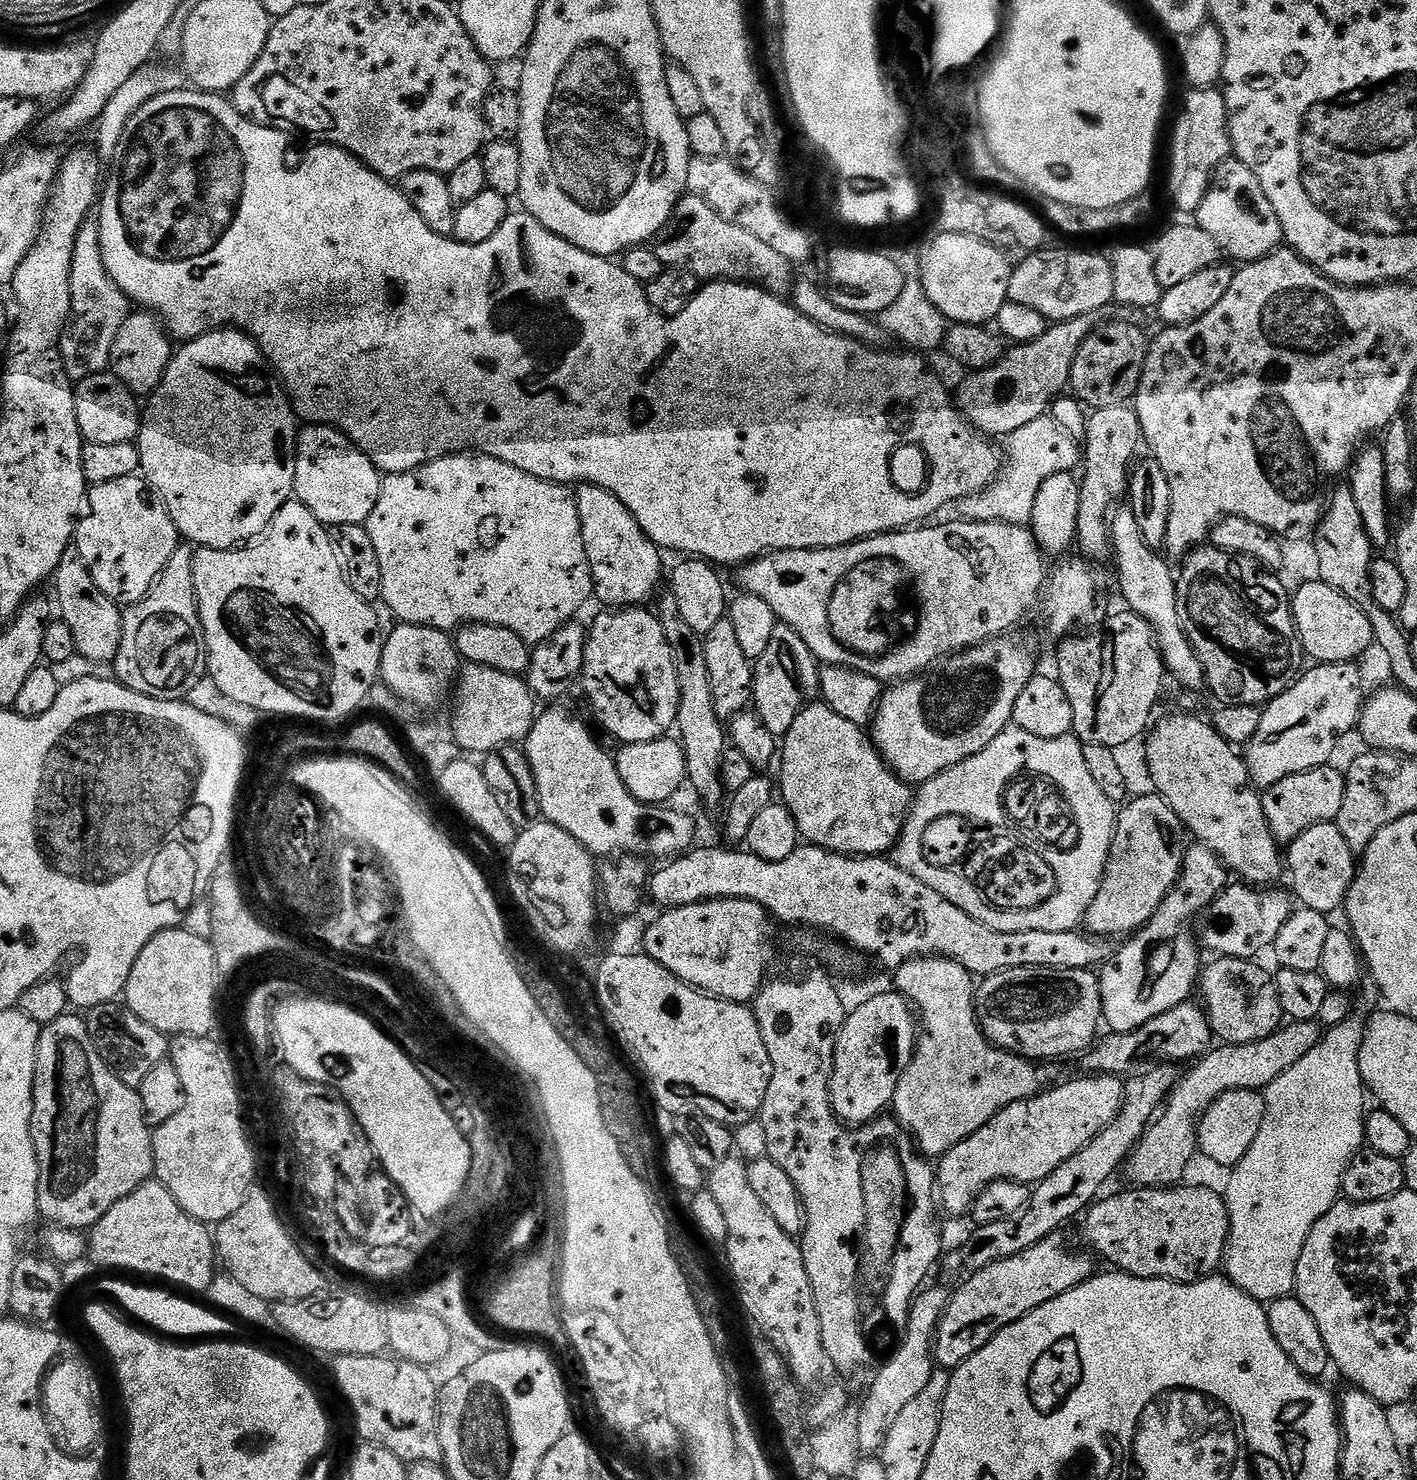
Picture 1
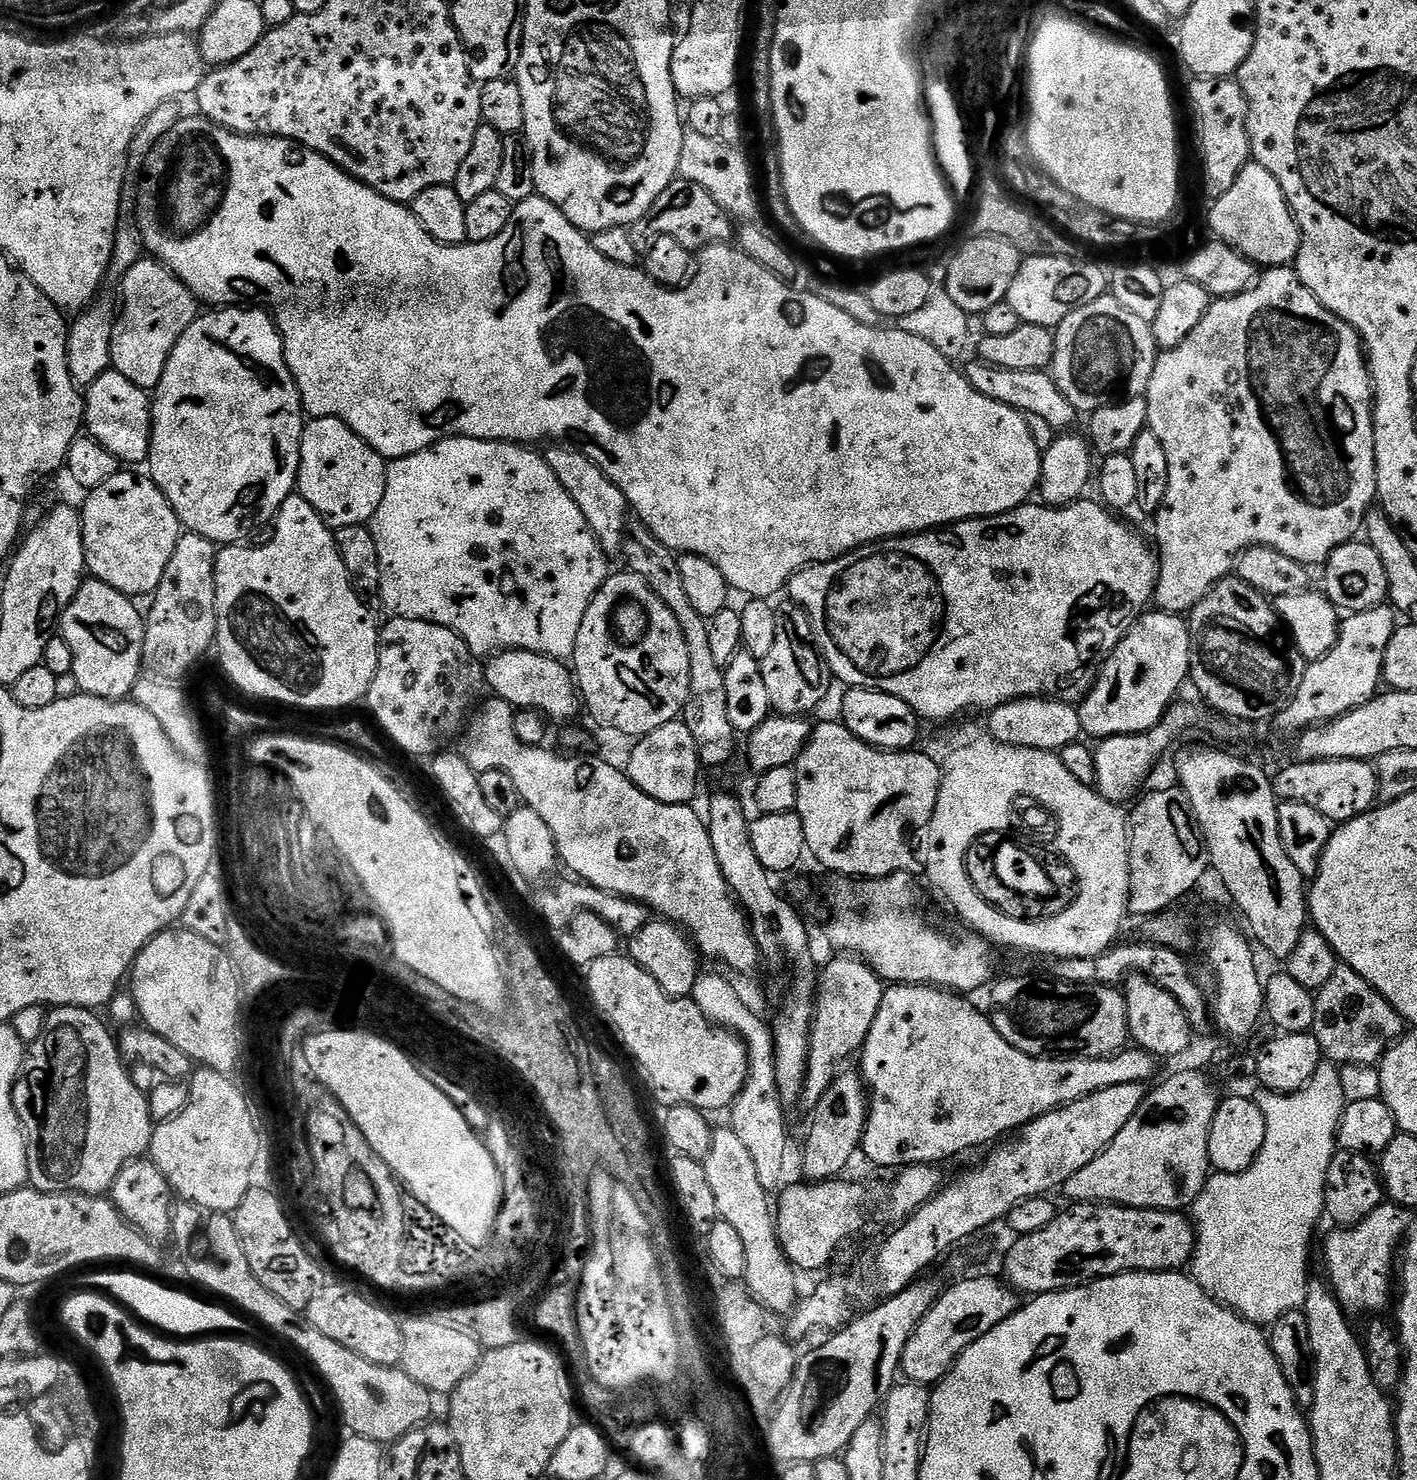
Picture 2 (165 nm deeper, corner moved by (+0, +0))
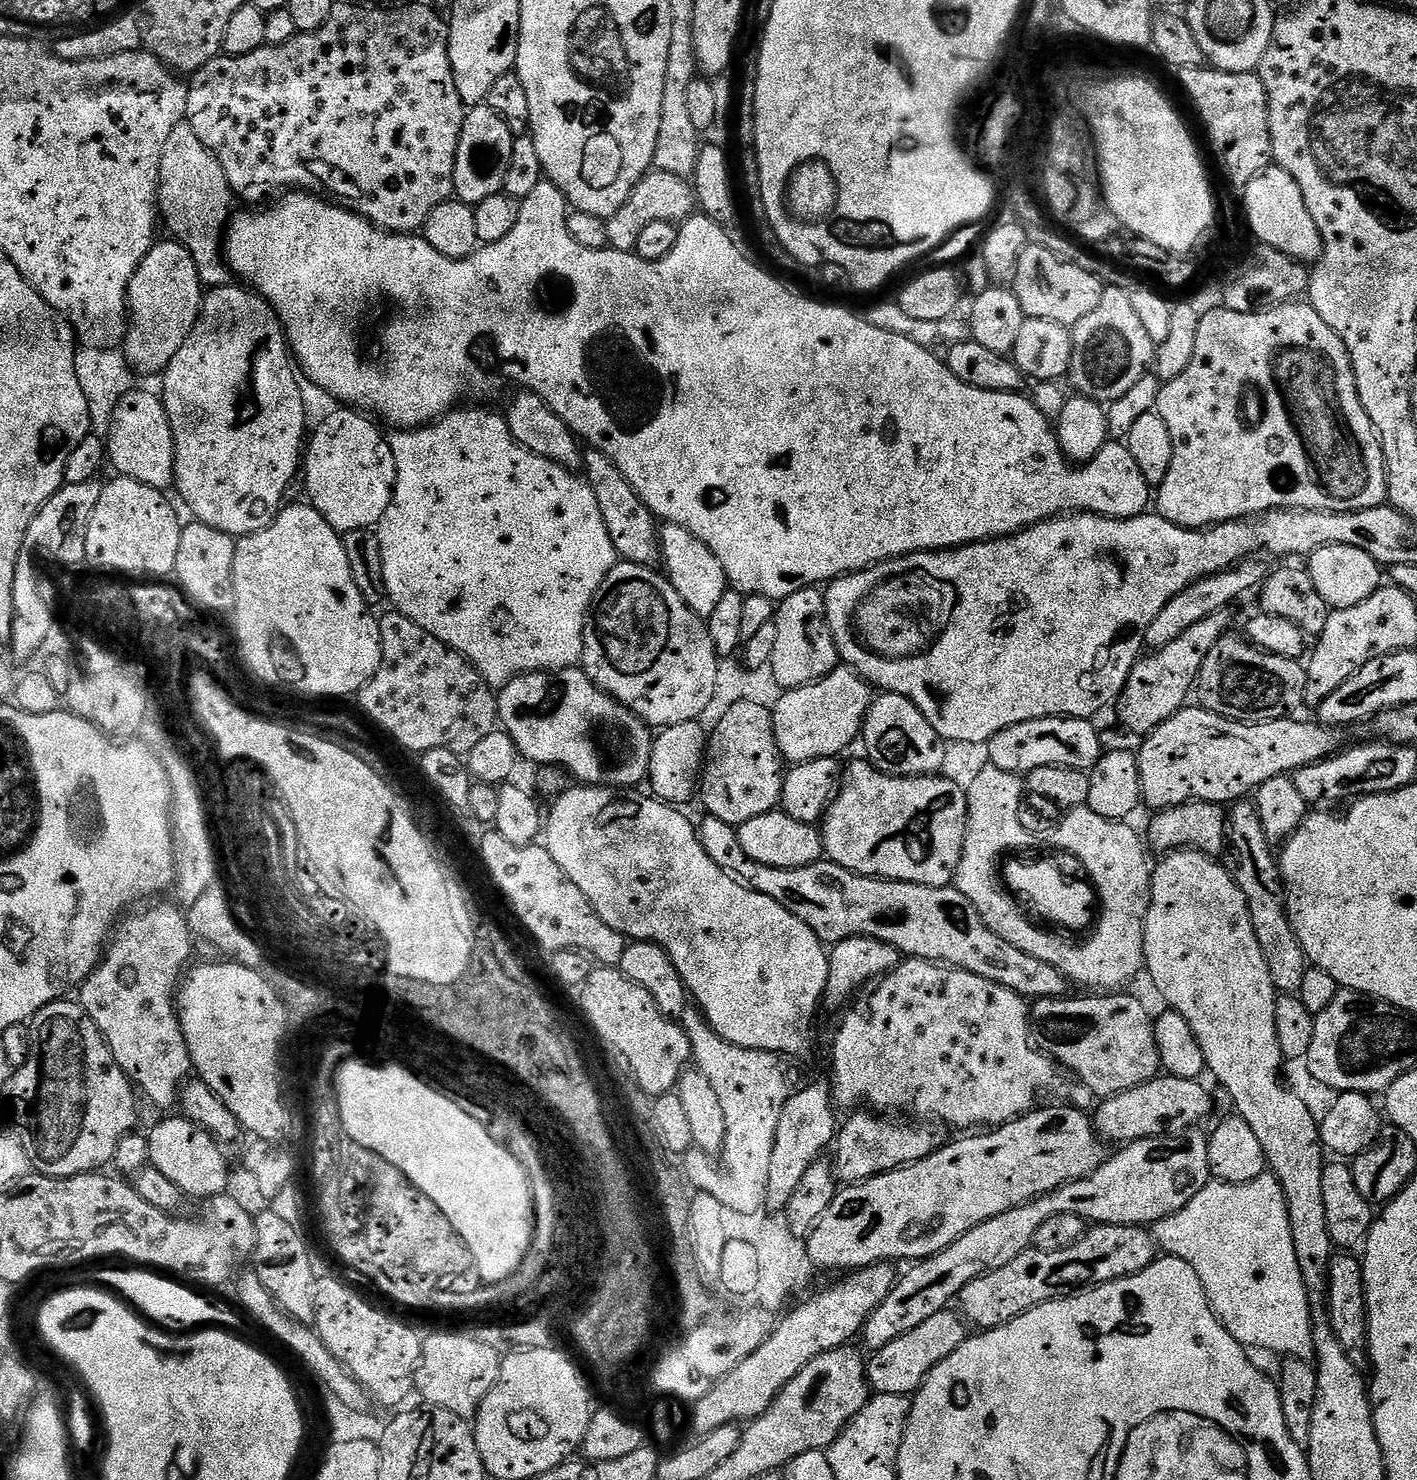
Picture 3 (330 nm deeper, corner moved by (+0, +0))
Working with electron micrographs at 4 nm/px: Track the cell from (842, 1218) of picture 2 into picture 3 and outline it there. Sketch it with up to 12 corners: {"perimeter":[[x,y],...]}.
{"perimeter":[[1042,1108],[841,1187],[813,1269],[925,1260],[1106,1159]]}

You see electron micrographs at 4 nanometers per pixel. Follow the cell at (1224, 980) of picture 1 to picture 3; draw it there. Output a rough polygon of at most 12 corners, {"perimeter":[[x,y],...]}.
{"perimeter":[[737,829],[702,850],[825,945],[869,936],[901,957],[1063,997],[1054,966],[1010,946],[955,886],[771,868]]}

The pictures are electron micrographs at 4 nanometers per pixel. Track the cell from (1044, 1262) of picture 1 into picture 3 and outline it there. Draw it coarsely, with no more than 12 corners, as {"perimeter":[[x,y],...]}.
{"perimeter":[[945,1310],[871,1353],[871,1391],[911,1397],[970,1335]]}

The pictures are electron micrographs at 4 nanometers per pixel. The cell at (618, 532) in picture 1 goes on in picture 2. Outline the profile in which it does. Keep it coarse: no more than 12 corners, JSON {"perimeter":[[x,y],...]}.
{"perimeter":[[586,454],[544,461],[605,554],[624,547],[628,500]]}

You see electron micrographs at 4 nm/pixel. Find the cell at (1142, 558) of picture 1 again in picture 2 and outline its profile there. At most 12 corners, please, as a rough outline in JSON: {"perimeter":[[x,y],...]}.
{"perimeter":[[975,362],[970,386],[994,402],[1038,414],[1057,433],[1076,408],[1047,371]]}

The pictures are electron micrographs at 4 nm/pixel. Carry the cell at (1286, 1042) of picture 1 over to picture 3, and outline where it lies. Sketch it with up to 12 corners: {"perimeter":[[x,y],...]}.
{"perimeter":[[1200,1130],[1135,1140],[1086,1178],[915,1261],[862,1329],[890,1346],[1046,1218],[1154,1226],[1210,1183]]}

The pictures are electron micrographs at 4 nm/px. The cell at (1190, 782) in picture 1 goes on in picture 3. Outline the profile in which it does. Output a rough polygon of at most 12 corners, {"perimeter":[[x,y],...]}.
{"perimeter":[[1255,803],[1226,816],[1232,877],[1246,894],[1277,993],[1310,965],[1284,907],[1274,845]]}

